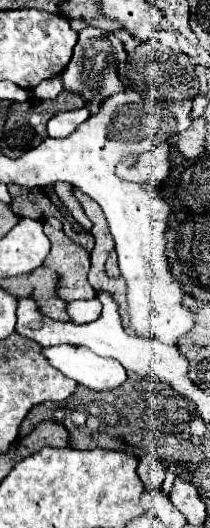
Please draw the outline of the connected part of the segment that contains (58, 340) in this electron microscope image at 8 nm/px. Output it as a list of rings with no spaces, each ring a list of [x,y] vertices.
[[[98,291],[96,297],[102,303],[102,311],[94,322],[88,324],[65,324],[57,322],[51,318],[45,318],[33,300],[19,300],[17,308],[17,332],[25,338],[35,340],[41,346],[57,346],[57,344],[71,344],[71,346],[85,346],[91,352],[105,356],[105,358],[115,358],[123,364],[127,374],[133,374],[135,378],[153,378],[163,384],[173,386],[175,390],[181,386],[191,386],[189,384],[189,374],[187,374],[187,358],[179,354],[175,346],[165,346],[159,340],[151,338],[139,338],[139,336],[129,336],[123,326],[121,326],[121,316],[119,316],[119,306],[112,295]]]

